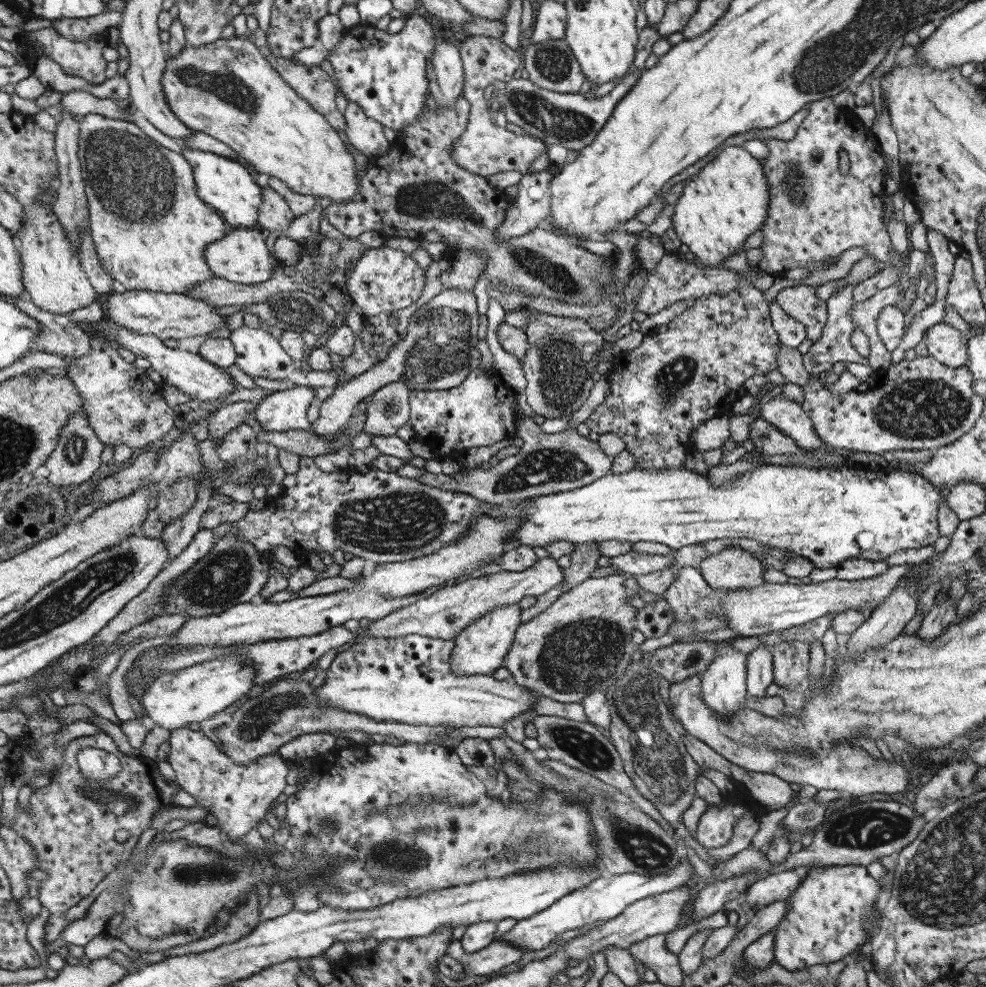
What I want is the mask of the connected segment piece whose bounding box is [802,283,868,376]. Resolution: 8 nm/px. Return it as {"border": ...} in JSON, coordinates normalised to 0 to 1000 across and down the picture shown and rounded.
{"border":[[[861,287],[851,294],[847,294],[838,304],[838,327],[833,335],[833,342],[829,347],[824,347],[824,351],[818,355],[817,359],[813,360],[813,370],[815,376],[823,381],[829,380],[830,377],[838,377],[847,367],[859,367],[861,370],[874,369],[880,370],[879,364],[874,363],[869,359],[868,355],[862,350],[861,342],[863,335],[866,333],[862,323],[862,310],[866,307],[863,302],[865,292],[871,287]]]}

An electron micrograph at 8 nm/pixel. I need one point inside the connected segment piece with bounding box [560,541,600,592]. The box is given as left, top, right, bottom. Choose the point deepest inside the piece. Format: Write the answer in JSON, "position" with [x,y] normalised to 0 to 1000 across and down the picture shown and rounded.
{"position":[591,564]}

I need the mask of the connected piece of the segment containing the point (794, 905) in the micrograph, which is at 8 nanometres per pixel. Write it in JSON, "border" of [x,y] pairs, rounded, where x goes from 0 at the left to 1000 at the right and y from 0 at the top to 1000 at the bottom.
{"border":[[[843,876],[831,880],[824,878],[814,889],[813,895],[797,910],[799,921],[793,931],[785,938],[784,971],[795,983],[828,983],[832,984],[835,978],[857,971],[868,966],[868,963],[881,958],[882,948],[890,940],[892,923],[887,918],[891,904],[896,903],[888,893],[879,887],[876,877]]]}

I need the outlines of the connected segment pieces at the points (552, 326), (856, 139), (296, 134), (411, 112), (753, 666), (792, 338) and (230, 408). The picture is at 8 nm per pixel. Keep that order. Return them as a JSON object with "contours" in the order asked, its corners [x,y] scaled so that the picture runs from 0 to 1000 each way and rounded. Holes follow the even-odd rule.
{"contours":[[[[547,315],[533,324],[529,335],[537,348],[532,363],[527,367],[534,386],[531,396],[533,408],[543,419],[552,424],[578,421],[593,407],[602,388],[599,384],[604,371],[601,362],[612,354],[614,348],[621,349],[620,358],[624,360],[644,354],[653,341],[649,335],[640,335],[628,344],[612,347],[608,335],[591,323],[561,320]]],[[[837,98],[830,102],[825,102],[824,104],[817,104],[819,110],[817,111],[817,117],[812,121],[808,132],[805,136],[801,138],[797,143],[783,141],[780,139],[774,139],[771,143],[778,148],[779,157],[776,161],[770,161],[770,166],[772,167],[772,172],[774,173],[774,178],[776,179],[776,184],[779,190],[779,203],[780,210],[778,210],[778,221],[776,225],[772,228],[770,233],[774,237],[774,243],[772,243],[772,249],[770,249],[770,254],[772,254],[772,263],[768,264],[765,268],[770,271],[772,275],[777,278],[793,277],[800,273],[805,272],[815,272],[820,274],[829,274],[832,272],[838,272],[838,263],[843,260],[851,260],[852,257],[867,250],[878,250],[877,259],[883,260],[887,263],[887,271],[894,275],[898,271],[900,265],[900,256],[902,256],[903,242],[901,241],[900,235],[897,233],[896,228],[894,228],[894,210],[896,210],[896,203],[899,200],[898,194],[896,193],[896,182],[899,178],[900,173],[899,168],[895,160],[895,155],[890,144],[887,142],[886,136],[883,133],[882,128],[877,128],[869,120],[866,113],[862,114],[851,108],[847,108],[843,102],[843,98]],[[855,151],[861,154],[861,159],[863,161],[863,167],[860,172],[860,176],[855,178],[852,176],[850,171],[850,154]]],[[[234,36],[201,48],[189,45],[180,57],[168,57],[162,86],[171,111],[190,130],[235,150],[257,170],[258,176],[279,179],[301,197],[334,200],[338,207],[356,205],[359,200],[363,191],[362,172],[340,131],[286,82],[254,41]]],[[[427,11],[421,12],[412,18],[412,23],[403,33],[395,33],[382,29],[379,25],[365,23],[350,28],[338,51],[331,51],[322,44],[317,48],[302,51],[296,59],[309,68],[323,66],[327,61],[332,61],[338,71],[340,92],[343,89],[350,101],[363,105],[370,118],[381,122],[386,128],[405,133],[420,125],[431,107],[431,95],[434,93],[433,80],[430,78],[431,66],[443,43],[436,21],[436,16]]],[[[770,651],[757,663],[757,703],[770,709],[776,707],[777,697],[783,692],[783,662]]],[[[787,306],[779,307],[781,327],[790,341],[790,348],[801,355],[807,355],[817,342],[814,328],[802,322]]],[[[241,406],[223,410],[220,417],[212,425],[210,431],[213,445],[224,445],[241,430],[246,429],[247,421],[259,417],[261,406]]]]}

